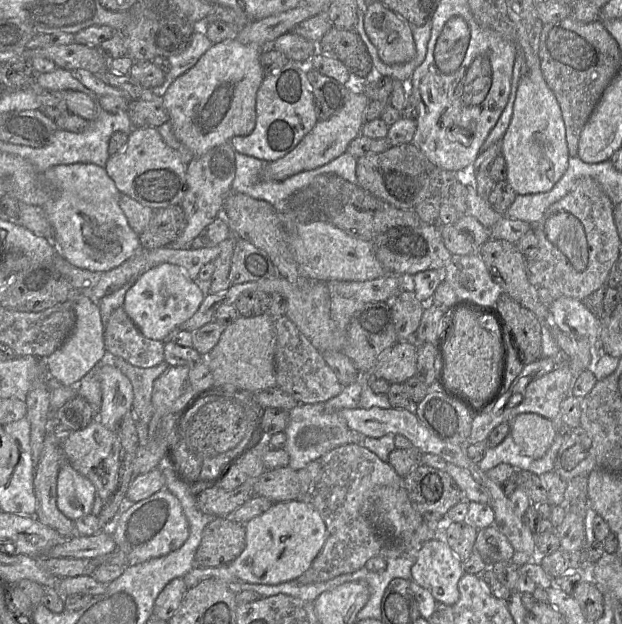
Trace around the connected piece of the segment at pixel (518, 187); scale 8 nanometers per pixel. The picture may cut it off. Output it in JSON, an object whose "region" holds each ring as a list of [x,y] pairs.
{"region":[[[528,71],[520,77],[509,127],[501,141],[507,164],[507,181],[516,194],[551,190],[568,168],[569,150],[559,103],[541,71]]]}

